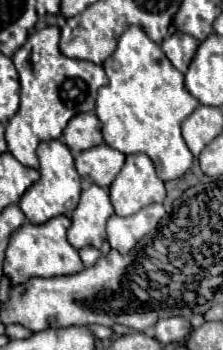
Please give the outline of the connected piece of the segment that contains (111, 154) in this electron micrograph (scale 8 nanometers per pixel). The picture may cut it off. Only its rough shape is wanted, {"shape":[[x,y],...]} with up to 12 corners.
{"shape":[[106,143],[76,155],[86,183],[108,189],[124,155]]}

